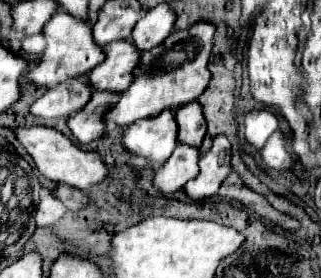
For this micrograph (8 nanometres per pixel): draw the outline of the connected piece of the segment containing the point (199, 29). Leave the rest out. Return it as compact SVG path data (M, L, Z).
M199 20L187 30L173 30L163 40L163 44L149 52L143 52L143 62L135 70L133 84L123 90L121 100L105 114L105 120L119 126L129 126L139 118L161 112L163 108L177 108L181 104L189 104L189 100L197 100L197 96L201 96L211 82L207 64L213 54L215 32L217 26L213 22Z

